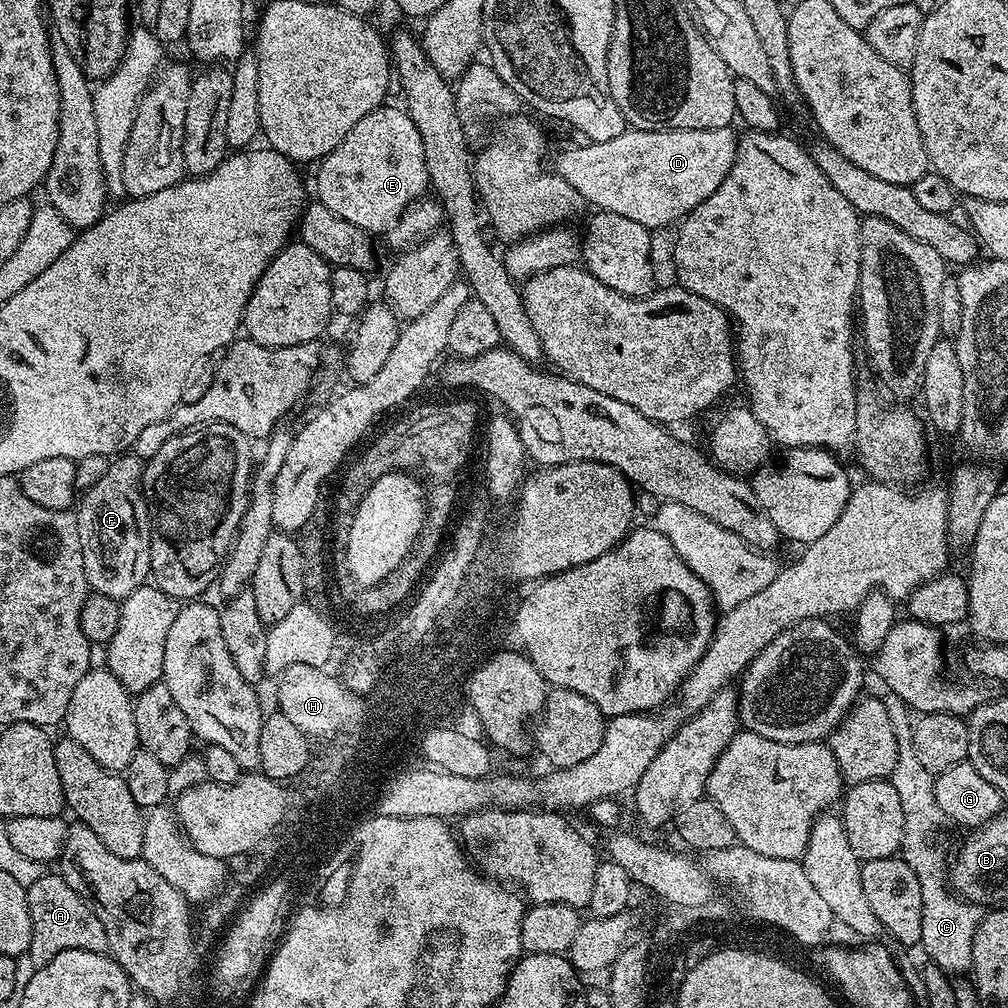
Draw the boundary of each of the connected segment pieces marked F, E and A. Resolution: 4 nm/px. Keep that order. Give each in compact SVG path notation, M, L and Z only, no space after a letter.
M120 454L109 463L105 476L95 486L90 486L79 497L75 509L78 522L78 538L82 538L82 562L86 570L88 587L98 594L106 594L114 601L122 602L134 590L149 579L150 542L152 521L148 519L148 504L144 501L144 464L134 454Z
M388 107L375 108L359 120L332 153L319 161L316 172L319 203L369 234L387 233L430 188L418 126L403 107Z
M45 874L38 882L27 885L30 906L30 946L27 955L36 968L46 966L50 958L66 950L86 950L87 952L108 952L108 939L98 914L83 900L59 874Z

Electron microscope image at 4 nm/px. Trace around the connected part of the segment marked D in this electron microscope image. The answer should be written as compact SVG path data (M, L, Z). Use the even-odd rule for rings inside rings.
M731 125L714 128L679 128L678 131L638 131L625 129L608 142L572 146L556 158L554 171L582 194L585 203L599 211L621 214L642 227L657 230L677 223L714 194L733 168L739 152L739 135Z

